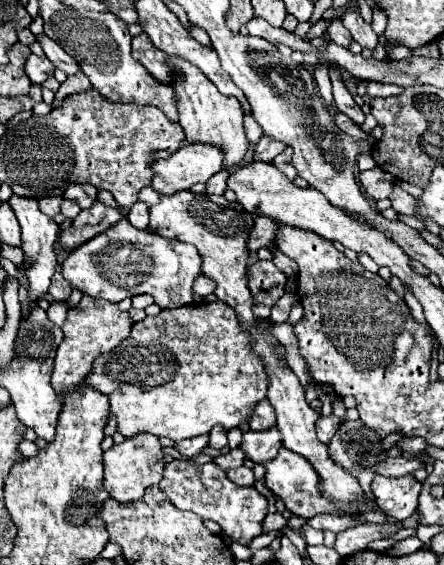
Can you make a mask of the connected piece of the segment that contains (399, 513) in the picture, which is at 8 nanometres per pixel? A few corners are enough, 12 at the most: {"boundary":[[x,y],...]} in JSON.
{"boundary":[[411,474],[375,476],[375,504],[395,520],[417,510],[421,484]]}

